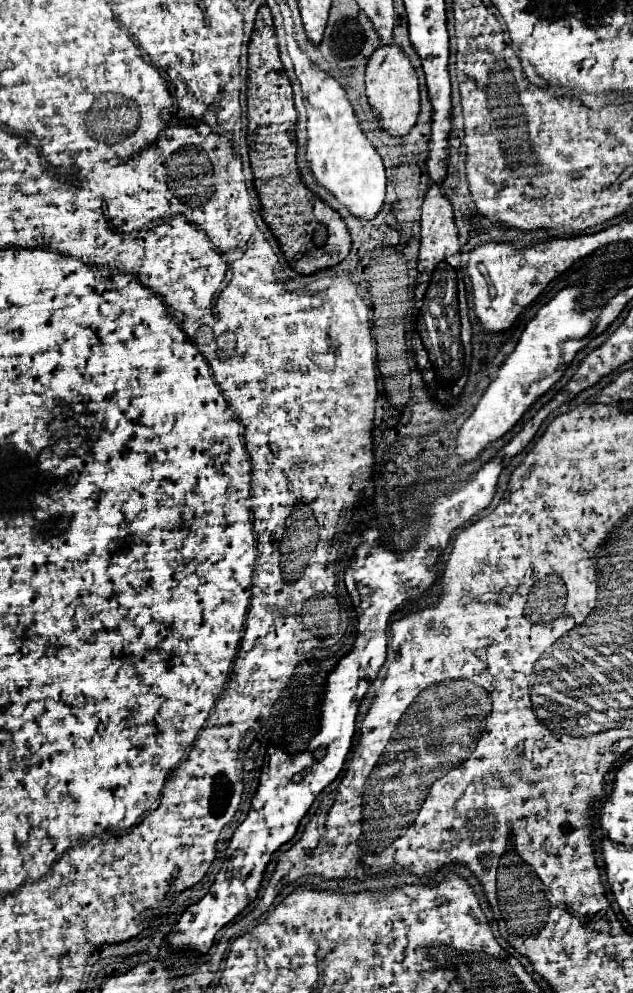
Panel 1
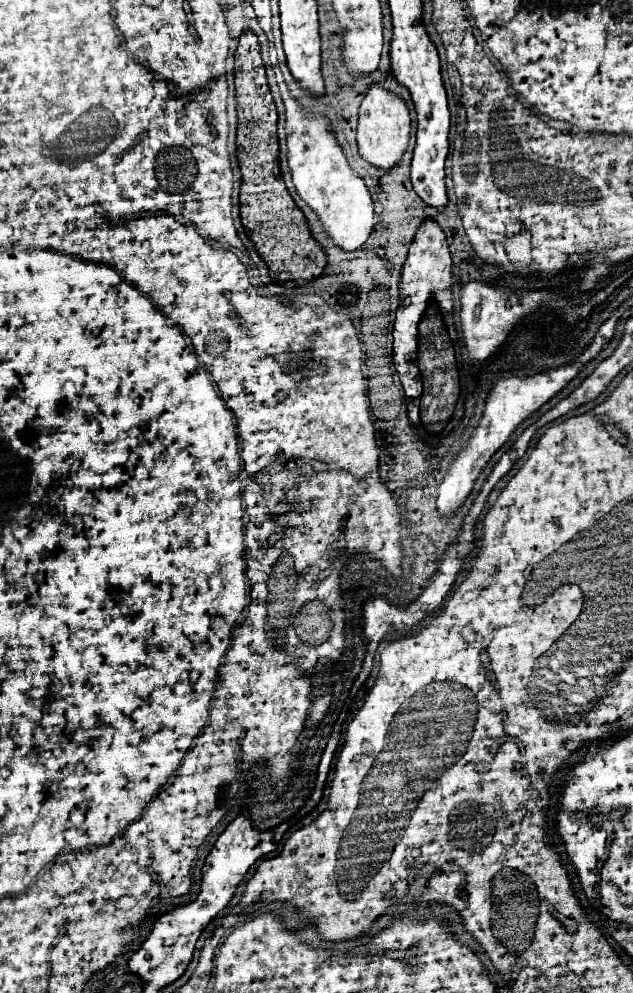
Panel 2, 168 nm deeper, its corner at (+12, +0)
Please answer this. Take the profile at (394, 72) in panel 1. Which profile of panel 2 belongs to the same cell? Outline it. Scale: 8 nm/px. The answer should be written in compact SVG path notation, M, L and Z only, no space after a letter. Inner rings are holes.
M371 84L359 108L359 126L357 126L359 154L377 168L391 168L401 160L407 148L409 130L411 130L411 118L403 98L389 92L381 84Z

